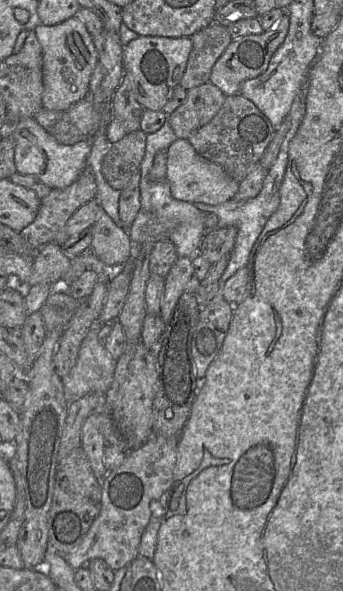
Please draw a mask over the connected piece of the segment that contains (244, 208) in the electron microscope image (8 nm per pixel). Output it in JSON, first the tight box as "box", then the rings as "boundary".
{"box":[194,159,283,294],"boundary":[[[278,159],[275,160],[271,168],[267,171],[267,175],[263,182],[263,186],[259,194],[247,201],[236,201],[230,199],[229,201],[220,205],[207,205],[204,203],[196,203],[194,206],[200,211],[206,213],[213,213],[218,217],[218,227],[224,228],[234,226],[237,228],[237,236],[234,246],[229,253],[228,265],[219,280],[219,294],[221,294],[221,285],[223,285],[237,270],[246,267],[249,255],[253,245],[261,234],[265,224],[270,216],[275,212],[279,205],[279,187],[283,180],[281,171],[278,167]]]}

